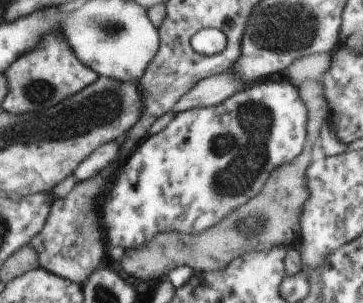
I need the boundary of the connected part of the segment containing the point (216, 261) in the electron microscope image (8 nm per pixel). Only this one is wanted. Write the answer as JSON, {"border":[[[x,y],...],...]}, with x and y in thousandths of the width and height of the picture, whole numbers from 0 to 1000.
{"border":[[[890,257],[851,261],[826,274],[829,310],[840,310],[840,337],[851,337],[851,376],[862,376],[862,389],[851,389],[851,469],[840,469],[840,508],[824,508],[807,531],[766,551],[763,574],[741,571],[713,647],[631,703],[628,716],[612,719],[581,752],[523,776],[493,762],[433,769],[405,809],[344,828],[333,855],[342,894],[394,924],[449,924],[460,898],[488,878],[521,878],[534,898],[620,884],[645,855],[642,845],[664,838],[664,818],[738,828],[763,809],[785,818],[829,812],[829,759],[821,756],[826,680],[837,677],[848,653],[837,568],[857,541],[857,479],[895,416],[906,370],[887,264]]]}

